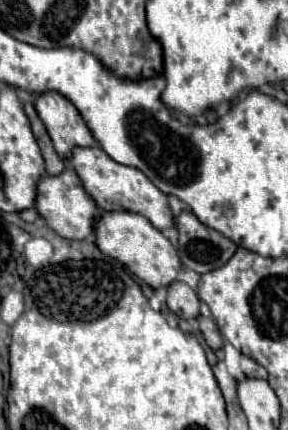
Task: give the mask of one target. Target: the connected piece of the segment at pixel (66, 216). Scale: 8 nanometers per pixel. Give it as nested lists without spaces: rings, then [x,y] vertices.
[[[66,165],[66,169],[56,177],[42,177],[38,183],[38,197],[36,197],[36,211],[46,219],[46,223],[66,239],[88,239],[94,235],[96,219],[100,217],[100,209],[96,201],[86,193],[78,173],[74,173],[72,165]]]

